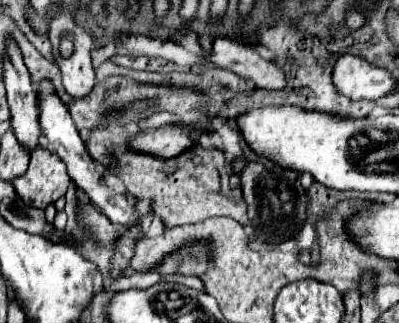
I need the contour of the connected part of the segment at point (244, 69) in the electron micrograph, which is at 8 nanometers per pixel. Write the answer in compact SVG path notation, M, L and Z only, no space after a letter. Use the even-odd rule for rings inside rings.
M218 38L212 48L212 60L214 66L234 70L234 74L250 80L256 84L256 88L264 90L284 90L286 88L286 76L282 68L274 62L264 60L256 50L234 42Z

